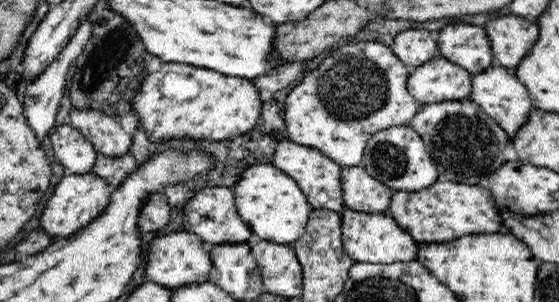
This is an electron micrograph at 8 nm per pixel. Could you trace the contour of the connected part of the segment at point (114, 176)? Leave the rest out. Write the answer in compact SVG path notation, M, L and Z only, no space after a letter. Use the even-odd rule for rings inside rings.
M130 152L125 156L97 156L91 172L116 188L137 168L136 159Z

